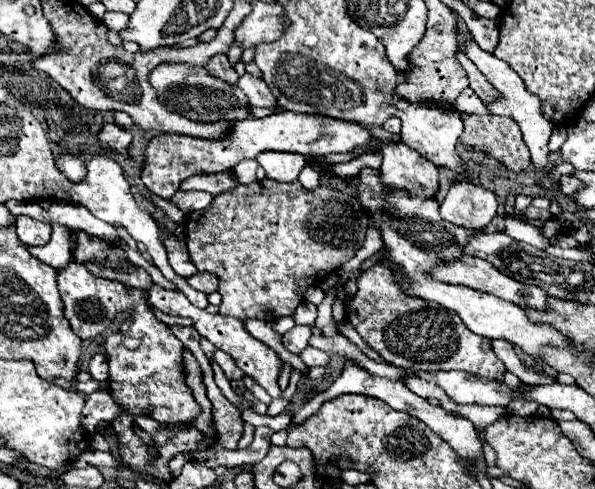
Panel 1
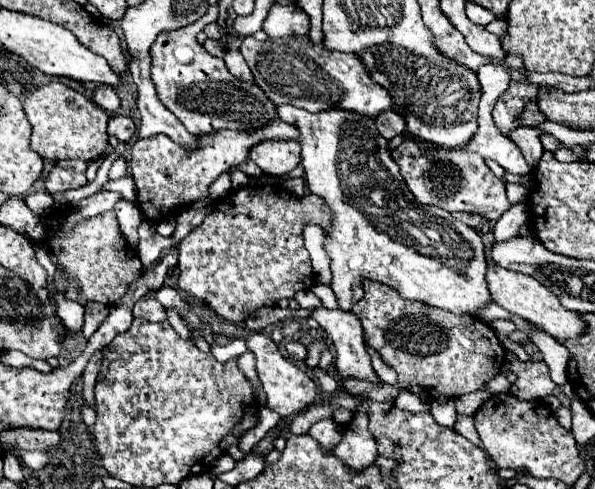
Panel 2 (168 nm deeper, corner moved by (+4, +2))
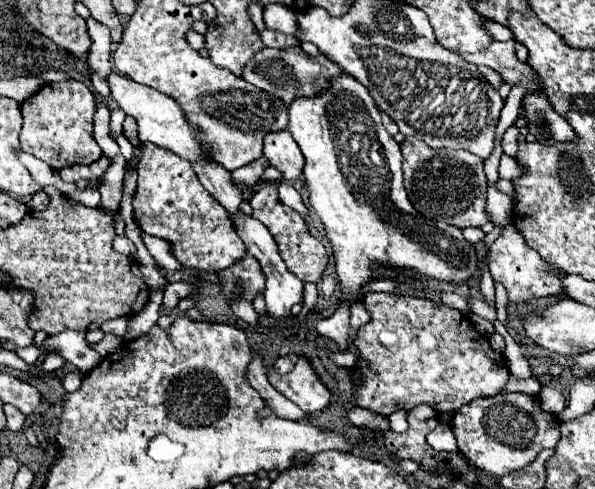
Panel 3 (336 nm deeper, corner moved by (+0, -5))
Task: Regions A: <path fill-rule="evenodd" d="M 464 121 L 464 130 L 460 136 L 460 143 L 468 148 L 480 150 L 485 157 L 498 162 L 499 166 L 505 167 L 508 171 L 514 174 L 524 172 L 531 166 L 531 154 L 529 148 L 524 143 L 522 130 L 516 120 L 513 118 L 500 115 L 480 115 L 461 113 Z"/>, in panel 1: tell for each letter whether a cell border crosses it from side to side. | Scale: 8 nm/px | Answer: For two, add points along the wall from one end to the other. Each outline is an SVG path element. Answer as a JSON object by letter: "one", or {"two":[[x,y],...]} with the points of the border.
{"A":"one"}

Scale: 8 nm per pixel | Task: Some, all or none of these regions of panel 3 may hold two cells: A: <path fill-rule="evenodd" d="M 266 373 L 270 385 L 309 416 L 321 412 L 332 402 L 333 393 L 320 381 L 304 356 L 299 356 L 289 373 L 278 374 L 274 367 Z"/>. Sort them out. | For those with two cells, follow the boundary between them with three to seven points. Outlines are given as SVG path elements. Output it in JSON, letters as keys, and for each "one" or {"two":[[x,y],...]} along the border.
{"A":"one"}

